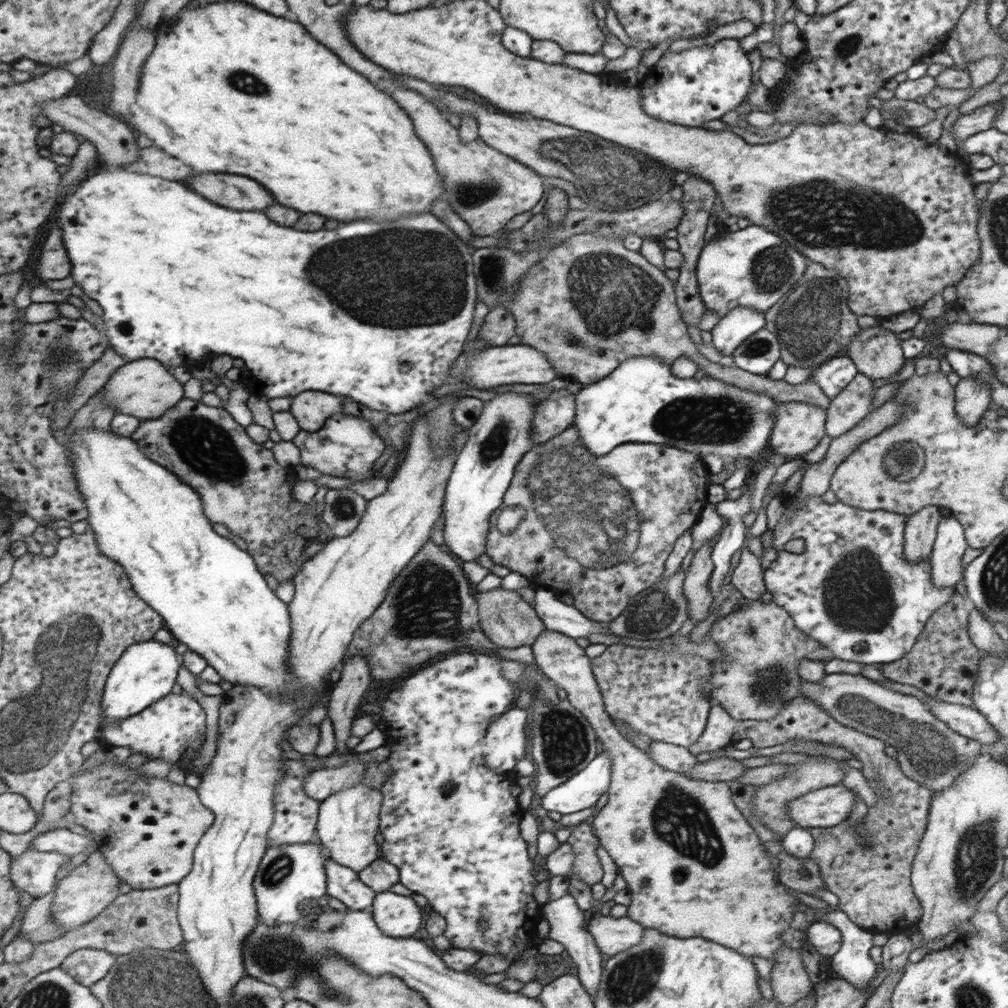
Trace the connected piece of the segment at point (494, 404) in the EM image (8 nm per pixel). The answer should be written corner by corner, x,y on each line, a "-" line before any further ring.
497,393
493,398
483,401
483,410
478,414
479,418
476,418
467,429
467,437
455,455
455,464
448,476
442,505
444,520
442,536
445,546
462,561
475,561
477,556
485,553
487,518
501,504
505,490
511,487
509,482
512,482
515,476
515,464
521,460
521,456
526,454
526,451
529,451
532,439
532,418
536,413
536,407
537,404
533,402
531,395

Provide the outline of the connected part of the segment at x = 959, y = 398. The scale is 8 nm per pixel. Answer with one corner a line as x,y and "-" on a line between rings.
961,378
955,384
955,403
959,419
966,426
974,426
988,411
992,386
981,378

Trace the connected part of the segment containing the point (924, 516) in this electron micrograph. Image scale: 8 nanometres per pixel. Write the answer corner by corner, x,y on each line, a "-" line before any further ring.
931,505
924,506
916,513
908,515
905,523
904,555
909,563
927,559
940,519
939,508

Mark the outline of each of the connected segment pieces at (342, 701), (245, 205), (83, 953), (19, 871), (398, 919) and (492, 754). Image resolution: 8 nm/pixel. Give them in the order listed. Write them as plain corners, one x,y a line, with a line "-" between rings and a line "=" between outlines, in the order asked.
357,654
355,658
347,659
340,669
342,675
340,680
332,685
331,694
328,701
328,716
333,723
333,730
335,732
336,750
337,754
347,755
354,753
353,750
347,748
347,740
352,736
353,719
363,714
361,709
361,698
365,694
365,690
370,683
369,665
365,656
=
199,174
191,178
191,188
219,206
233,210
265,210
275,204
275,198
257,180
237,174
=
83,948
72,952
63,962
62,969
68,971
77,982
92,988
105,978
119,962
119,955
98,948
=
27,849
12,860
12,881
21,891
34,898
43,898
56,888
55,874
69,856
60,852
39,852
=
376,893
370,909
379,929
390,937
411,937
421,924
421,912
407,896
=
513,707
494,719
484,737
484,765
497,774
511,771
525,752
525,709

